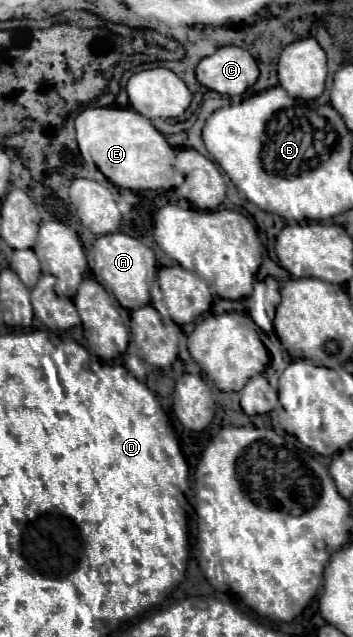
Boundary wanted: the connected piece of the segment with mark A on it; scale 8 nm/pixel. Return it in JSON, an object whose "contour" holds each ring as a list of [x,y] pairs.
{"contour":[[[122,232],[116,234],[106,234],[95,240],[91,249],[86,252],[87,261],[91,274],[108,292],[116,296],[120,306],[126,310],[136,310],[146,304],[150,304],[150,292],[148,292],[148,270],[144,262],[144,252],[146,246]]]}

